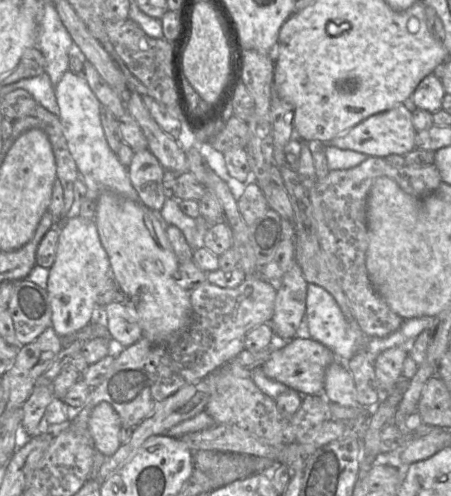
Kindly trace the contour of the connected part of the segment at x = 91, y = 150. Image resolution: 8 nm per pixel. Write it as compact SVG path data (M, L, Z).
M67 70L54 87L59 107L58 118L68 149L76 163L80 178L87 187L91 199L97 198L103 190L111 190L135 202L141 202L131 184L127 167L123 166L116 154L110 149L100 120L101 104L90 89L84 76L75 75Z

